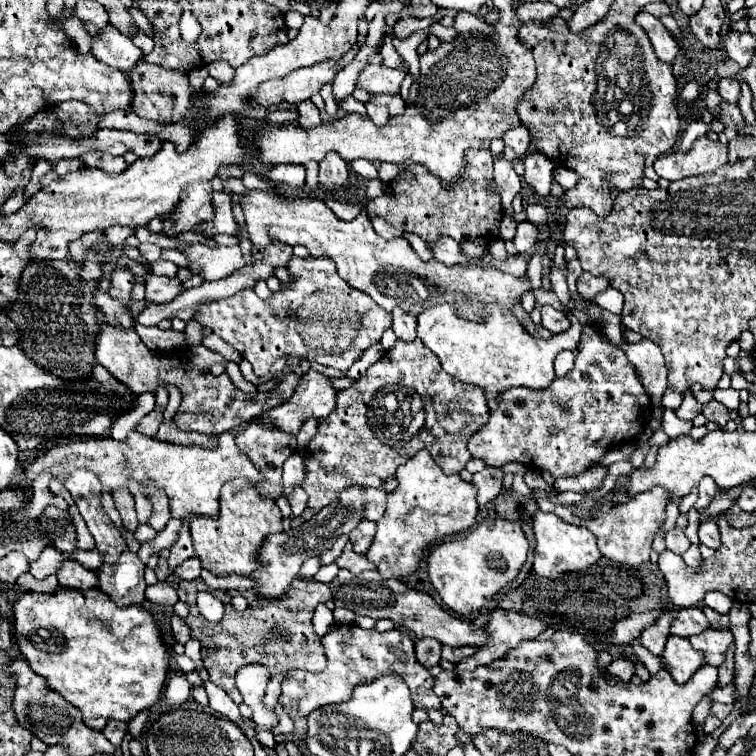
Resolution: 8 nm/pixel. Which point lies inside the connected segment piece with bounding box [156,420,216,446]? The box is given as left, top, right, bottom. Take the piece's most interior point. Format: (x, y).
(169, 432)

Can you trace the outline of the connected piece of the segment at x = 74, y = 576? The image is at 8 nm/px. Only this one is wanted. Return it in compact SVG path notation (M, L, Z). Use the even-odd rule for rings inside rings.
M76 560L62 562L56 576L58 576L58 582L60 582L62 588L72 588L72 590L96 588L96 572L84 568Z

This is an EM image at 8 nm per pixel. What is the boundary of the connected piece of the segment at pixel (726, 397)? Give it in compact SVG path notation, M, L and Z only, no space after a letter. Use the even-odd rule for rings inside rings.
M716 388L716 390L714 390L714 400L722 402L728 410L738 410L738 404L740 404L740 400L738 400L738 390L734 390L734 388L728 388L728 390Z

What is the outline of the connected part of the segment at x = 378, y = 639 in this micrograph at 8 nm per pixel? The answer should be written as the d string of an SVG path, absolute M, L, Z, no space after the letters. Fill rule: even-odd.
M336 624L334 630L330 630L330 634L322 638L322 646L328 658L326 670L322 670L320 674L306 670L290 670L290 676L282 684L280 702L290 716L294 714L308 716L320 706L350 700L354 686L368 684L380 678L380 674L384 674L386 670L398 670L398 674L404 678L404 682L410 688L414 708L424 708L424 710L440 708L440 700L432 692L432 676L416 660L414 640L410 638L410 634L400 632L398 628L388 632L378 632L378 630L362 630L356 624Z

